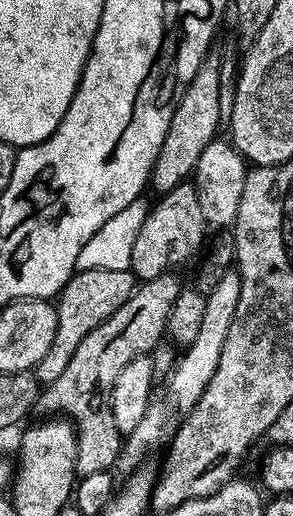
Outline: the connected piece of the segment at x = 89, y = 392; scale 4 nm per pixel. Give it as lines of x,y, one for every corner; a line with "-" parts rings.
176,273
141,282
109,319
86,333
82,345
74,349
74,357
70,357
66,373
39,392
35,410
41,411
44,417
63,413
76,429
77,476
112,471
117,466
122,436
118,425
114,425
114,409
110,409
110,389
114,389
114,377
118,377
118,373
122,373
122,368
130,365
134,357
147,355
161,346
168,318
181,290
182,283

